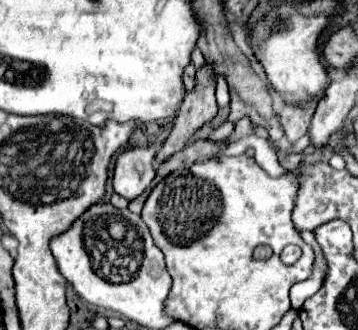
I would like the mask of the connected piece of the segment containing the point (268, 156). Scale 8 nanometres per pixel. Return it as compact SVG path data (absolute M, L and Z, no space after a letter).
M248 136L238 140L236 144L230 144L228 148L224 148L224 152L218 152L216 156L232 156L232 154L242 154L246 148L254 148L256 150L256 162L260 168L264 168L268 174L284 174L284 168L280 168L276 154L272 150L272 146L268 144L266 138L260 136Z

